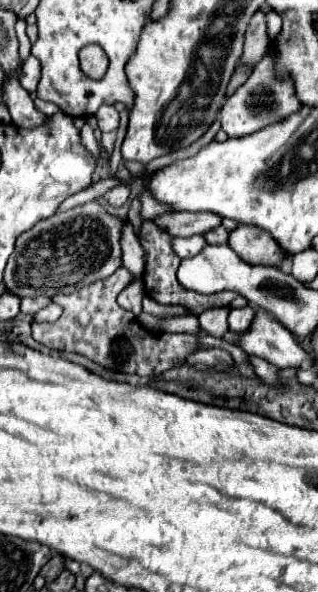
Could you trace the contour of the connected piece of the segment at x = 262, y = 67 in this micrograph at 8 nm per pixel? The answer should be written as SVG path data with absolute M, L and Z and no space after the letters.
M271 50L265 54L265 58L255 66L253 76L247 78L247 82L243 86L237 88L237 92L225 100L219 118L221 118L221 128L231 136L231 138L239 138L239 136L247 136L251 132L257 132L257 128L265 128L273 122L279 122L283 118L287 118L289 114L297 112L301 106L301 102L295 96L293 90L293 82L291 80L277 80L273 76L273 56Z

